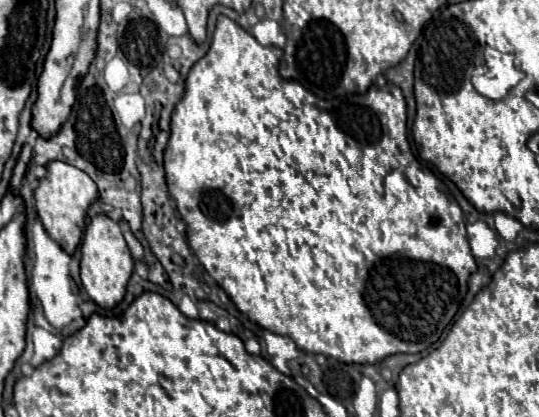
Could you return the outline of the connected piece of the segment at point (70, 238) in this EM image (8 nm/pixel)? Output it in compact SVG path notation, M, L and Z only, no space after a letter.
M53 161L47 165L47 175L41 179L35 191L35 207L45 231L53 241L57 241L63 247L65 253L73 255L77 245L81 243L87 209L97 197L97 185L85 171L61 161Z

